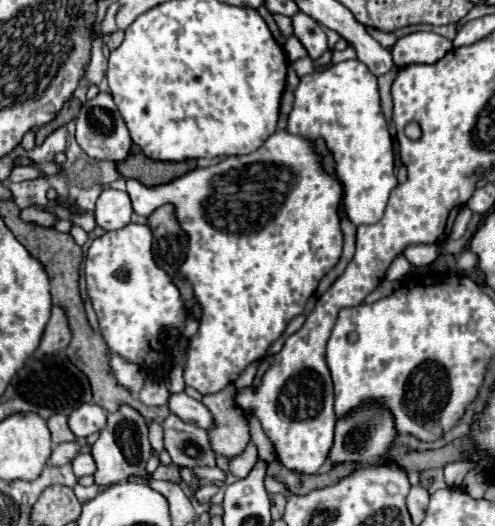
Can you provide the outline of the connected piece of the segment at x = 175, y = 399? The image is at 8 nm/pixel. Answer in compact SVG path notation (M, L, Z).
M185 392L173 394L169 398L169 408L183 422L191 422L191 424L195 424L199 428L205 428L205 430L215 428L215 420L213 420L213 414L209 412L209 408L203 402L197 402L197 400L189 398Z

